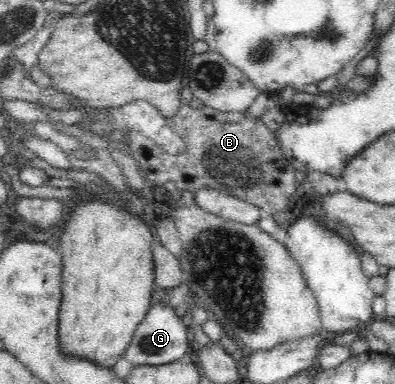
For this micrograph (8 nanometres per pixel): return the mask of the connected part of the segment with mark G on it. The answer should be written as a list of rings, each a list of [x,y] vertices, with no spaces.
[[[152,304],[141,324],[137,326],[133,340],[124,352],[124,357],[137,366],[157,366],[177,361],[186,352],[191,352],[191,349],[187,347],[187,334],[189,333],[188,322],[173,314],[173,309],[170,306]]]

